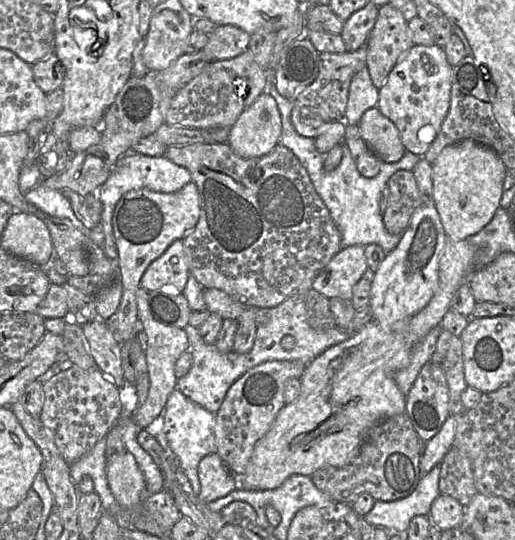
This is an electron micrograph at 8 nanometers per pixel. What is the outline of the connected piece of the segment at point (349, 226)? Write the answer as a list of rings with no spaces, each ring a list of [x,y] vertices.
[[[269,82],[267,90],[275,100],[280,112],[282,130],[279,143],[290,149],[306,168],[311,182],[328,208],[330,215],[337,225],[341,234],[341,246],[349,247],[353,245],[366,246],[377,244],[381,246],[386,254],[390,253],[398,245],[401,234],[391,234],[387,231],[383,223],[383,214],[379,209],[379,199],[382,189],[388,183],[390,177],[398,170],[412,171],[420,156],[405,151],[405,154],[398,162],[384,163],[379,173],[373,178],[367,178],[360,174],[355,161],[343,138],[343,156],[340,164],[330,172],[323,169],[323,162],[327,154],[320,153],[315,147],[315,139],[299,135],[291,122],[291,111],[294,102],[280,95],[274,85]]]

